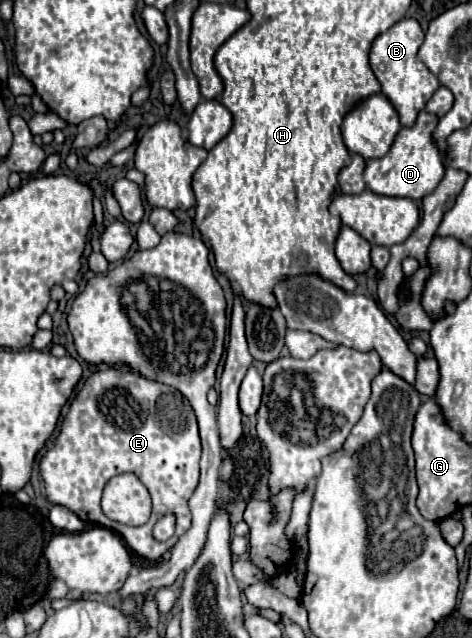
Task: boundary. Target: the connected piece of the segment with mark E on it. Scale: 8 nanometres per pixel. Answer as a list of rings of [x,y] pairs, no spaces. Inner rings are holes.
[[[108,368],[108,370],[94,372],[84,382],[80,392],[76,394],[76,400],[70,404],[68,416],[64,418],[62,432],[58,436],[58,442],[54,444],[54,450],[48,450],[40,462],[40,474],[44,478],[46,494],[50,502],[66,506],[68,510],[76,512],[82,520],[102,524],[122,534],[128,546],[136,554],[148,560],[158,560],[192,526],[192,514],[188,508],[188,500],[198,486],[198,460],[200,460],[200,436],[198,436],[198,424],[196,424],[196,416],[194,416],[190,402],[172,386],[148,380],[140,376],[138,372],[124,372],[124,370]],[[118,472],[134,472],[152,496],[152,516],[142,526],[130,528],[102,514],[102,508],[100,508],[102,488]],[[166,512],[176,514],[176,532],[170,540],[158,542],[152,536],[152,526]]]

